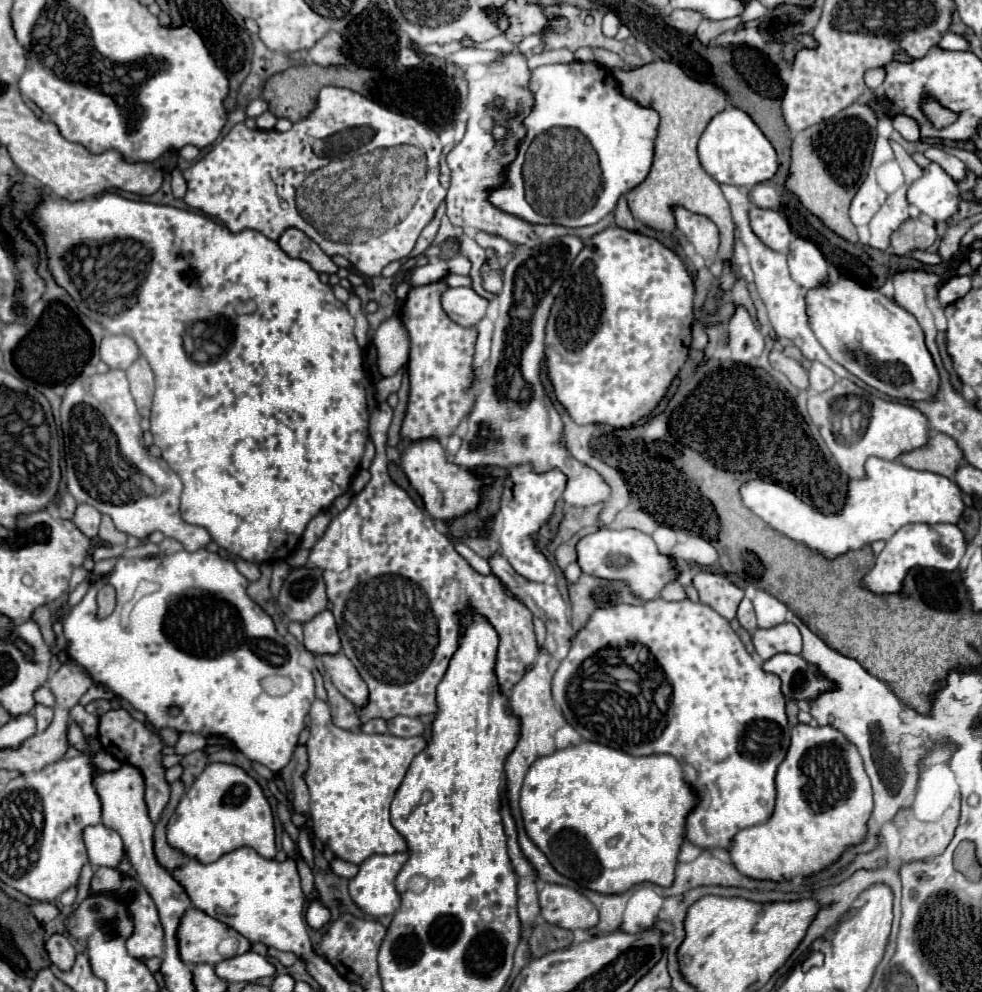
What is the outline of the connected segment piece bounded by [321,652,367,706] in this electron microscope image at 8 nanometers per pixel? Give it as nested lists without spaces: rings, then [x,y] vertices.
[[[343,652],[323,654],[321,660],[323,660],[323,666],[325,666],[327,674],[331,676],[331,682],[335,684],[335,688],[355,706],[363,706],[367,702],[367,684],[361,680],[361,676],[355,670],[355,666],[351,664],[351,660]]]

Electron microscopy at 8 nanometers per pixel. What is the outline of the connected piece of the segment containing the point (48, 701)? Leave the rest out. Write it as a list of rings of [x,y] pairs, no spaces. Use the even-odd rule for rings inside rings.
[[[47,684],[41,686],[41,688],[37,688],[33,696],[35,696],[35,700],[37,700],[39,704],[43,704],[43,706],[55,706],[55,696],[51,694],[51,690],[49,690]]]

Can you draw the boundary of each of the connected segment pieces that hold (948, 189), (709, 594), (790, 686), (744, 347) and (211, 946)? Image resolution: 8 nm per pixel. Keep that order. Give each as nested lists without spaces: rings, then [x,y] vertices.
[[[931,162],[925,168],[923,176],[911,184],[907,198],[935,222],[945,222],[949,216],[953,216],[959,202],[957,184],[935,162]]]
[[[699,570],[693,576],[693,586],[699,592],[699,600],[719,612],[723,618],[733,620],[737,604],[743,598],[743,590],[731,584],[723,574],[711,570]]]
[[[775,654],[773,658],[765,660],[763,670],[781,678],[781,692],[785,700],[811,700],[815,694],[831,688],[825,678],[817,676],[815,666],[807,664],[801,656],[795,654]]]
[[[735,304],[735,312],[727,322],[727,346],[733,352],[735,362],[751,362],[759,358],[765,348],[765,336],[755,326],[749,310],[741,304]]]
[[[189,908],[183,914],[181,924],[177,928],[179,956],[187,966],[199,964],[199,956],[201,956],[201,962],[205,962],[205,964],[219,964],[221,960],[225,960],[225,956],[221,956],[217,952],[217,946],[221,940],[225,940],[229,936],[239,940],[237,954],[245,954],[249,950],[249,946],[251,946],[249,940],[245,940],[233,928],[229,928],[227,924],[223,924],[219,920],[209,918],[207,914],[203,914],[197,908]]]

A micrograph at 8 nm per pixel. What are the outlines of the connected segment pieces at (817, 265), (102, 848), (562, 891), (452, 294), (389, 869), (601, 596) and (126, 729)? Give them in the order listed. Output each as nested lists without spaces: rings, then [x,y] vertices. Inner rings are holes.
[[[795,238],[789,244],[787,262],[789,262],[791,278],[807,290],[815,288],[819,284],[825,284],[829,280],[827,262],[825,262],[821,250],[805,238]]]
[[[103,824],[85,828],[83,840],[89,852],[89,862],[93,866],[115,868],[125,860],[125,848],[121,836],[115,830],[105,828]]]
[[[543,884],[539,888],[541,916],[565,930],[589,930],[599,922],[595,906],[577,890],[559,884]]]
[[[449,288],[441,304],[447,316],[461,326],[475,326],[489,308],[489,300],[479,296],[473,288]]]
[[[401,852],[401,854],[391,854],[391,856],[385,856],[385,854],[373,854],[369,856],[361,866],[359,866],[359,872],[355,878],[349,880],[349,894],[353,898],[353,902],[365,912],[365,914],[371,914],[375,918],[379,916],[387,916],[387,914],[395,914],[401,906],[401,898],[399,898],[399,892],[395,888],[395,878],[397,874],[401,872],[403,864],[407,862],[409,854],[407,852]]]
[[[581,574],[579,582],[569,586],[569,600],[571,600],[573,630],[583,628],[597,608],[615,606],[623,602],[627,604],[641,602],[641,598],[637,598],[625,582],[603,580],[589,574]]]
[[[117,708],[117,710],[109,710],[103,716],[99,716],[99,734],[97,740],[101,744],[101,748],[111,754],[115,760],[123,762],[123,764],[131,764],[135,768],[141,770],[143,780],[145,780],[145,802],[147,802],[147,810],[149,810],[149,818],[153,824],[157,824],[157,820],[161,818],[167,802],[169,802],[169,782],[165,780],[165,768],[163,768],[163,740],[157,732],[153,732],[145,722],[135,720],[125,708]]]

